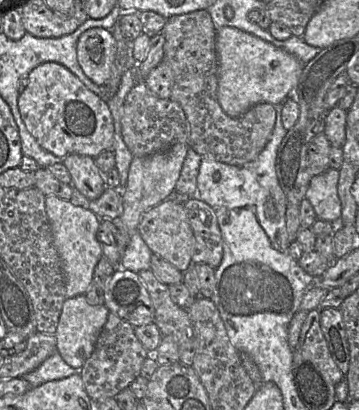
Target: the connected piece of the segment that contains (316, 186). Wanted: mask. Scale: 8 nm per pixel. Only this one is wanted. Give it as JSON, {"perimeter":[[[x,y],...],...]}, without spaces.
{"perimeter":[[[332,168],[310,179],[305,199],[312,205],[318,220],[337,223],[341,216],[338,179],[339,171]]]}

